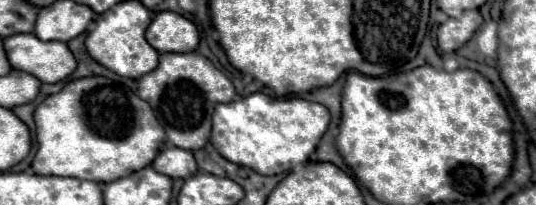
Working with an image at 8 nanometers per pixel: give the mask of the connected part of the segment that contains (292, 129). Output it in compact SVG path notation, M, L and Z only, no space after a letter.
M252 93L240 101L220 103L212 117L210 143L216 151L236 163L254 169L260 175L278 175L292 171L298 163L306 163L314 153L320 137L328 129L330 113L324 105L300 97L270 97Z

